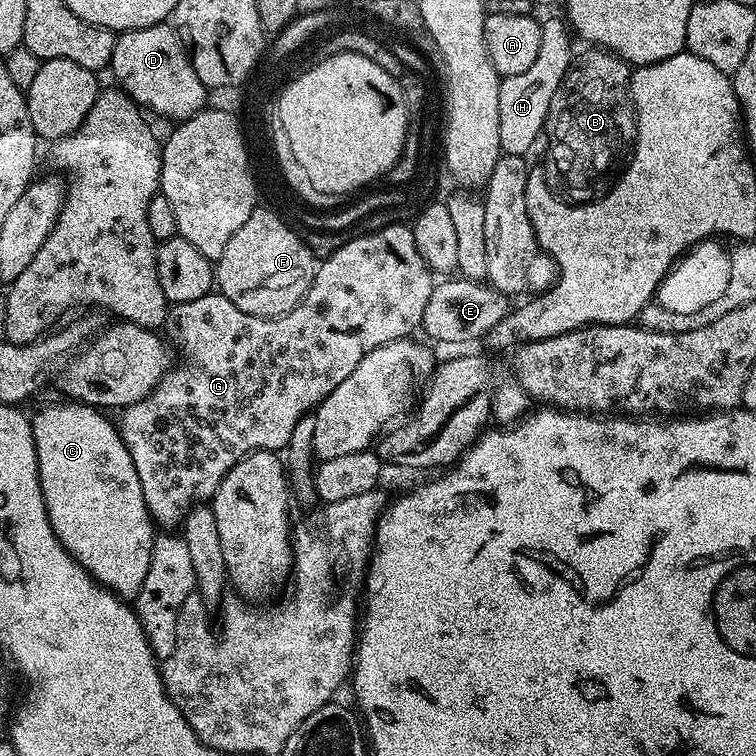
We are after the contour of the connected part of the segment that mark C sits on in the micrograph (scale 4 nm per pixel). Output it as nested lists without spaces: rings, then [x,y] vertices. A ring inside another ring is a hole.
[[[64,402],[68,404],[52,404],[49,408],[41,410],[37,416],[31,417],[32,433],[34,434],[34,446],[38,454],[38,478],[42,486],[42,498],[46,502],[46,514],[50,518],[50,526],[62,542],[62,546],[83,566],[89,574],[94,577],[98,584],[116,593],[121,598],[135,598],[139,594],[143,579],[146,578],[146,572],[150,569],[150,560],[152,554],[152,544],[155,542],[157,533],[152,532],[154,521],[148,515],[146,498],[142,494],[142,482],[138,478],[138,470],[134,470],[134,462],[130,458],[130,450],[126,450],[124,439],[120,436],[119,427],[107,420],[105,413],[98,408],[91,408],[88,404],[79,402]]]

